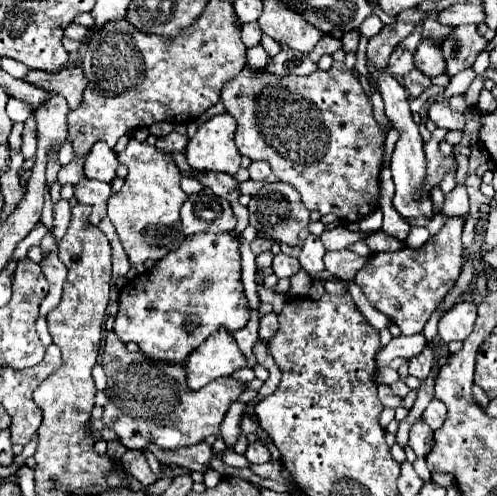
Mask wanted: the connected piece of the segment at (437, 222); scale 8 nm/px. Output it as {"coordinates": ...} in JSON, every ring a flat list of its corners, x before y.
{"coordinates":[[437,213,433,219,418,217,406,218,406,221,411,226,424,226,431,231,431,235,435,235,435,233,445,225,445,219,447,219,447,215,445,215,445,213]]}

